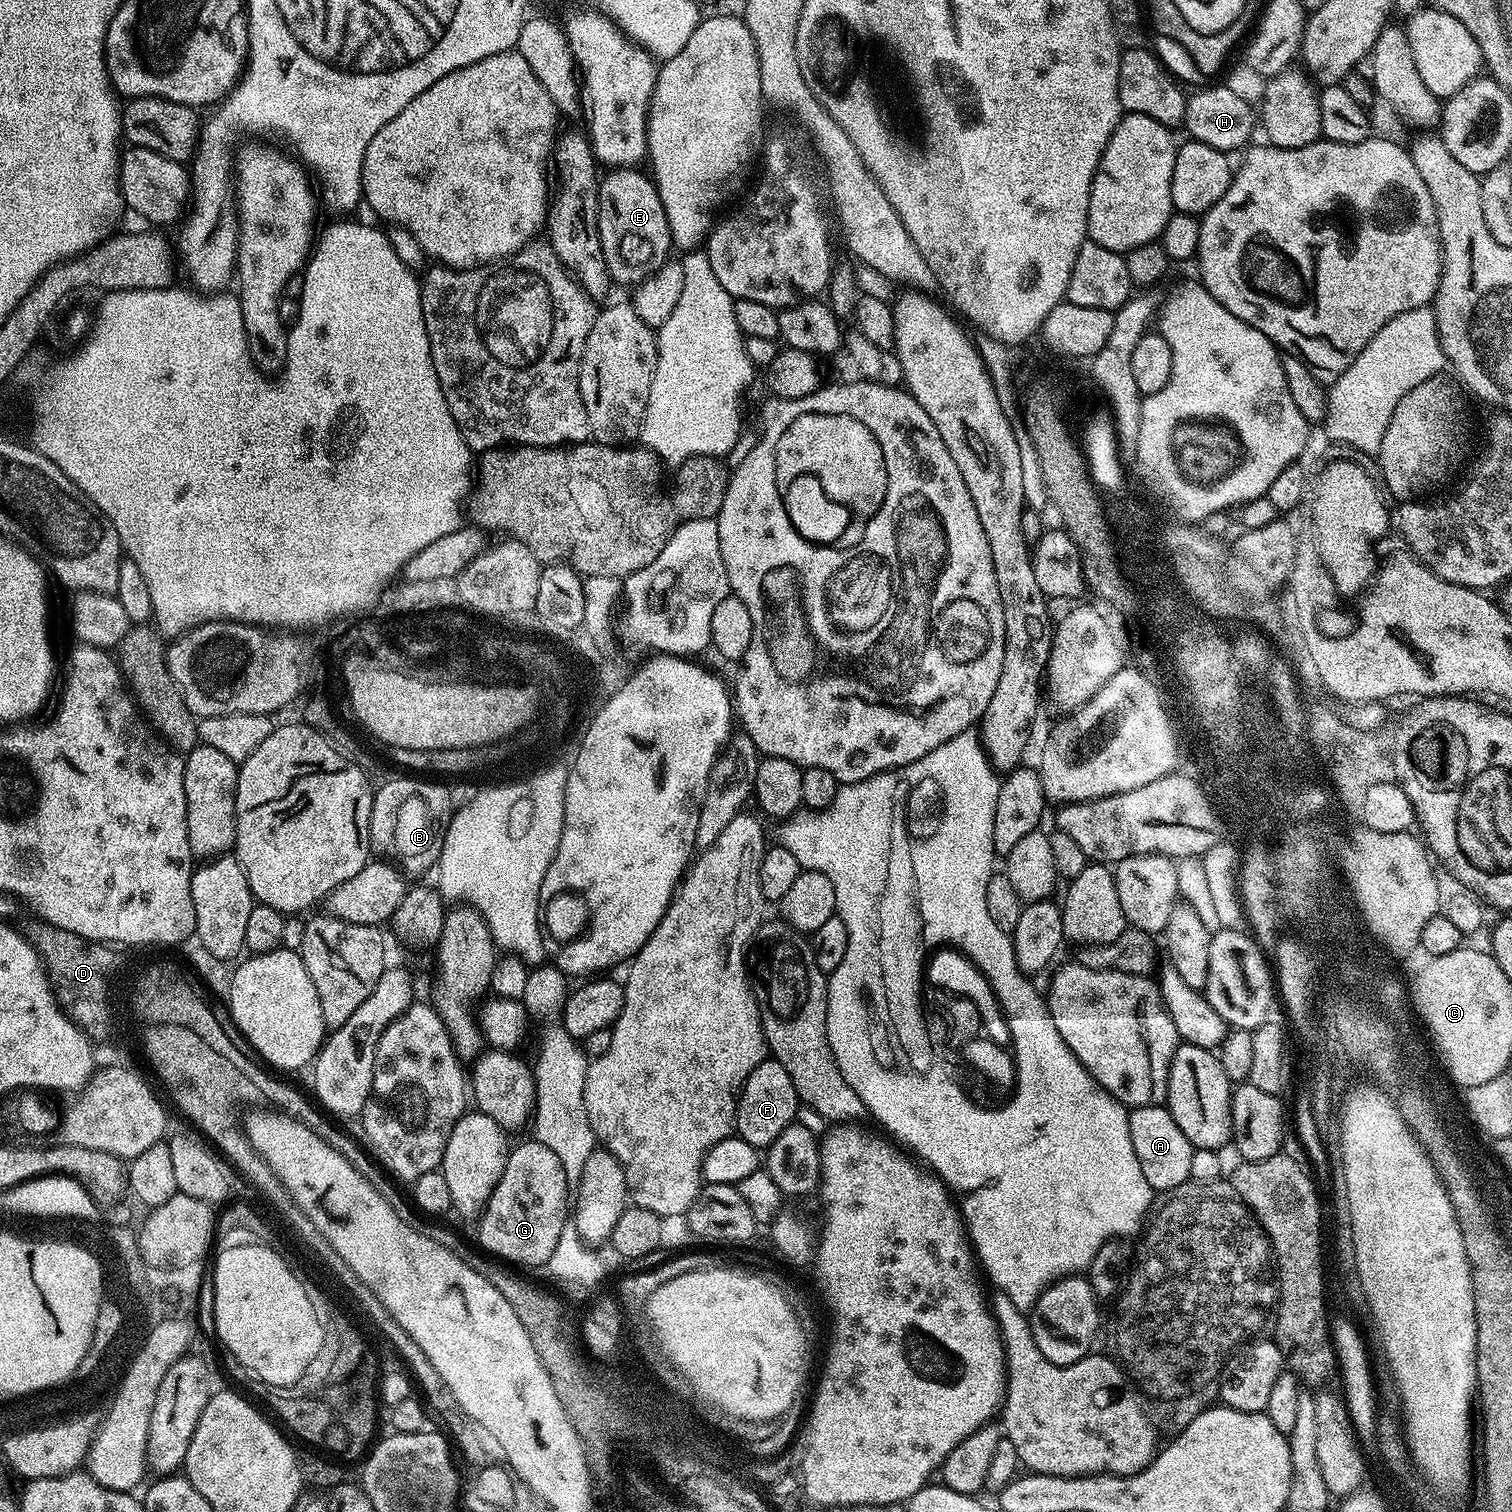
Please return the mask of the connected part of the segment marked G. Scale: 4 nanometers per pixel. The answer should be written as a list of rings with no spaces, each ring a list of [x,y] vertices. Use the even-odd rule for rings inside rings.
[[[529,1138],[508,1153],[506,1170],[502,1170],[502,1178],[494,1188],[494,1194],[488,1199],[488,1205],[479,1217],[480,1244],[485,1253],[512,1264],[525,1264],[528,1268],[547,1265],[548,1259],[558,1245],[563,1226],[570,1220],[570,1185],[562,1162],[550,1147],[543,1145],[535,1138]]]

